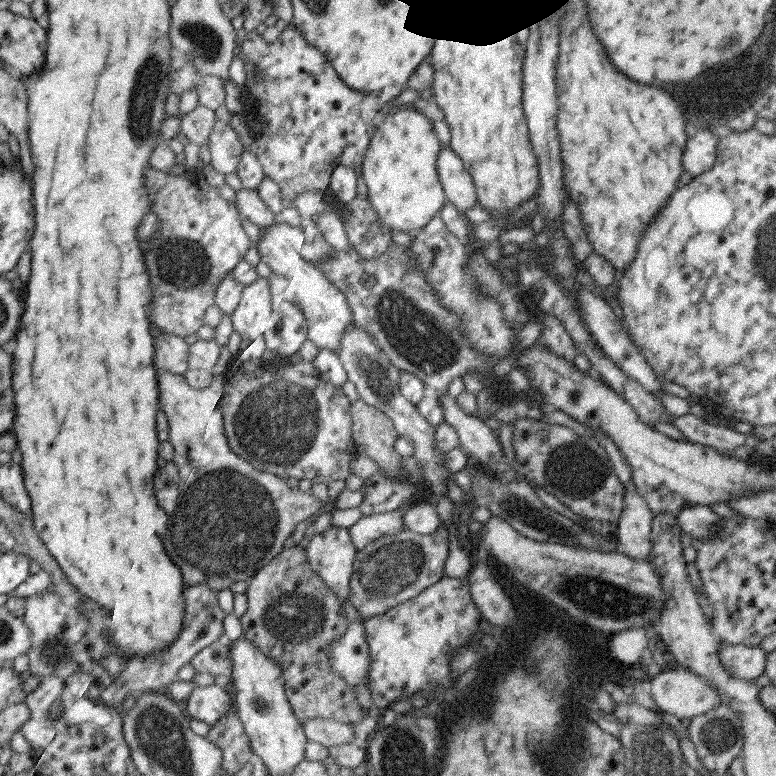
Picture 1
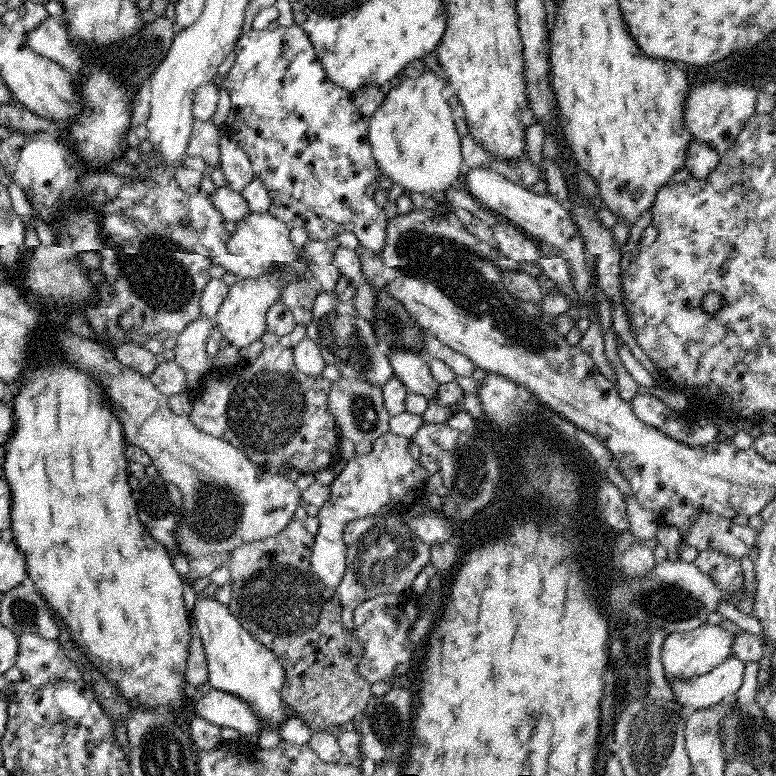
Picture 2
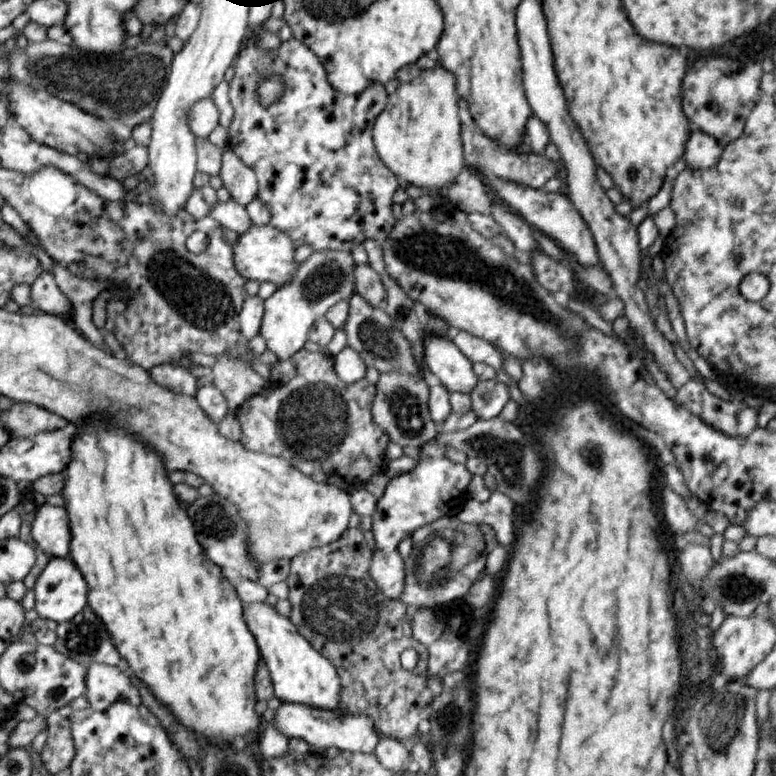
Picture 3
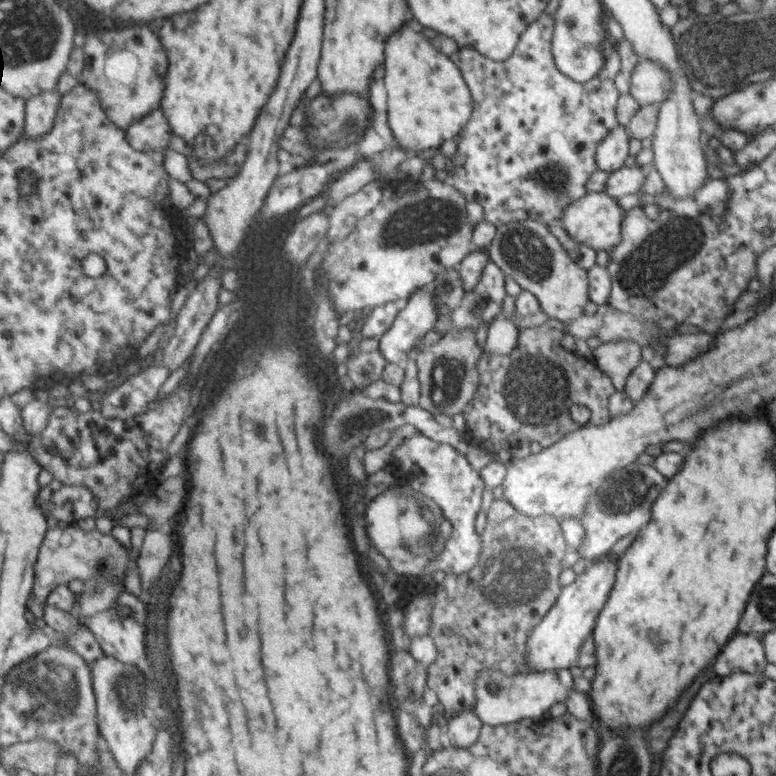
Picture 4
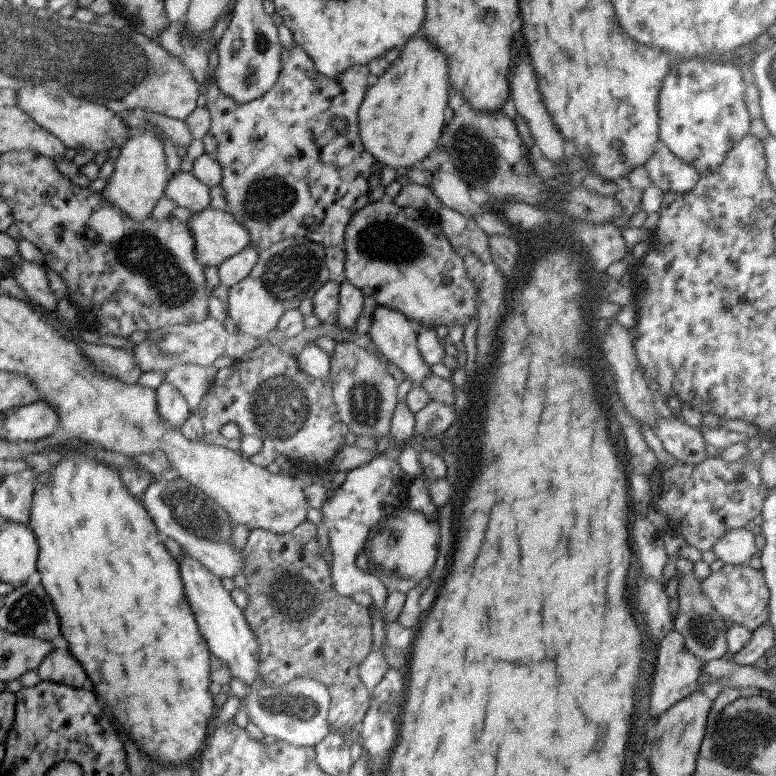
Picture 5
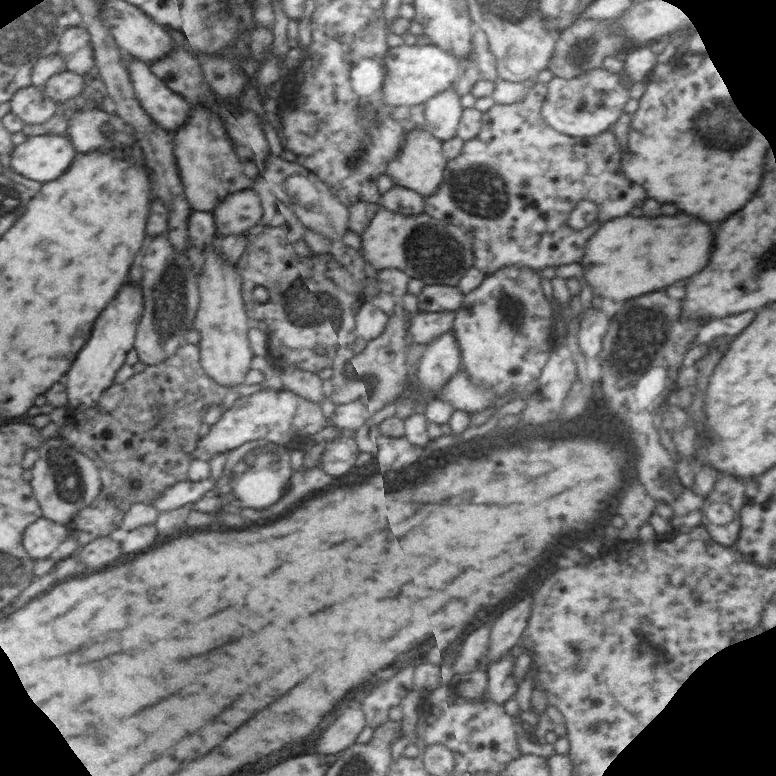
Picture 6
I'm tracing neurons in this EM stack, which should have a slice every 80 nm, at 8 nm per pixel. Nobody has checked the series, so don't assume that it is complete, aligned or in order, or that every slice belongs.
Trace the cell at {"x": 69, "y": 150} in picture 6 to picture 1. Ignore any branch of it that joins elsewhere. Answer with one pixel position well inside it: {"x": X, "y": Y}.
{"x": 1, "y": 577}

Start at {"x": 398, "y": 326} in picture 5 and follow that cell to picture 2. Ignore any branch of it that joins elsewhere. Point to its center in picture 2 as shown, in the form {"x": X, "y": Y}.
{"x": 409, "y": 368}

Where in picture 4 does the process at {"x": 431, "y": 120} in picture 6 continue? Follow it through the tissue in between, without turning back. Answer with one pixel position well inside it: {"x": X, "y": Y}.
{"x": 629, "y": 180}

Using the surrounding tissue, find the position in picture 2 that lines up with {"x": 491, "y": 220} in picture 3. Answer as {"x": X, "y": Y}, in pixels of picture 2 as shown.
{"x": 479, "y": 220}

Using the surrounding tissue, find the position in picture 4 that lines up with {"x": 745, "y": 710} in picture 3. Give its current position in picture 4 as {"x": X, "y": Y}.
{"x": 110, "y": 687}

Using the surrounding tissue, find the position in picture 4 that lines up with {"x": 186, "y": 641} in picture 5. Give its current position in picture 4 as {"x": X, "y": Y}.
{"x": 616, "y": 627}

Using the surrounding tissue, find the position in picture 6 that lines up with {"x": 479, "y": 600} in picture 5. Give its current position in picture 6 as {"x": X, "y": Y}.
{"x": 257, "y": 572}

